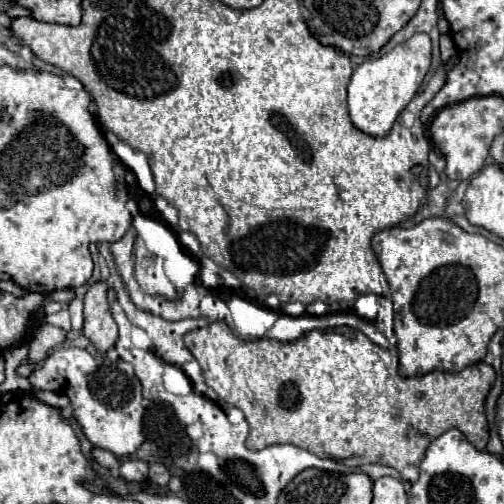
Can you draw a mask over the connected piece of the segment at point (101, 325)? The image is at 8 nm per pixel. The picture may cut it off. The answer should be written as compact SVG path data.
M97 281L85 293L85 323L83 333L99 351L107 351L117 341L117 323L111 317L107 301L107 283Z

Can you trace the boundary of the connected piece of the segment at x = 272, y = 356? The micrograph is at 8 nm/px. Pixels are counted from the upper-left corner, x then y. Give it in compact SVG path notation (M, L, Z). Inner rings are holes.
M215 321L187 333L183 339L187 349L199 361L205 383L223 401L245 413L251 427L247 437L249 449L265 449L273 443L291 443L315 453L317 457L331 457L339 461L357 459L357 465L389 465L397 469L403 479L413 483L419 477L419 463L423 461L425 449L447 429L457 427L479 451L487 445L489 433L483 403L495 381L495 371L491 365L475 363L457 375L431 371L419 377L401 377L397 371L397 357L363 337L359 331L351 331L347 335L309 331L291 343L281 343L277 339L241 341L223 321Z

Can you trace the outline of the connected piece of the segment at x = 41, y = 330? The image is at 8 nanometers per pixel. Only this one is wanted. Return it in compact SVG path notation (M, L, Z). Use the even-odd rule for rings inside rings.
M39 323L39 327L35 329L33 333L33 339L31 339L31 349L29 349L29 365L21 365L17 369L17 373L21 377L27 377L31 373L31 365L33 363L39 363L51 349L63 345L67 341L67 331L61 329L61 327L55 327L55 325L49 325L49 323Z

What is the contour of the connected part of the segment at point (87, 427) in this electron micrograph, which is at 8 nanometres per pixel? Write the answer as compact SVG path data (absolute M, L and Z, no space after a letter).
M63 347L51 351L45 361L29 375L35 389L63 393L69 397L75 421L81 425L85 437L101 449L117 457L131 455L145 441L142 431L141 383L133 367L125 361L109 361L107 355L91 355L81 347Z

